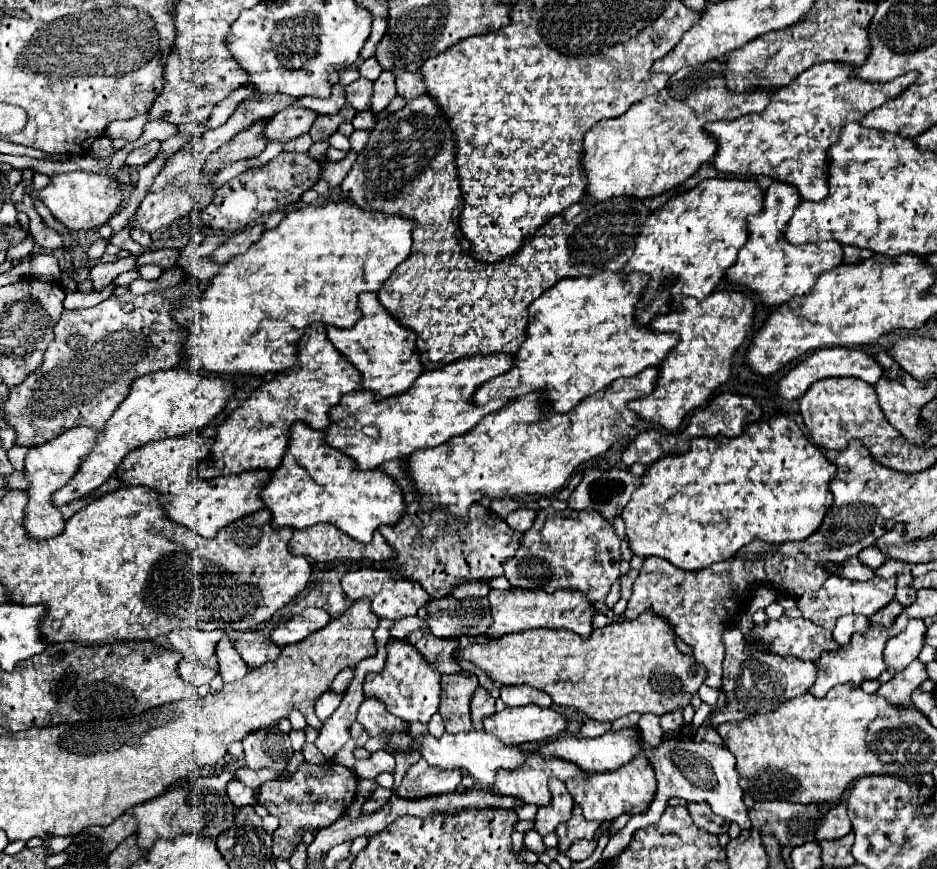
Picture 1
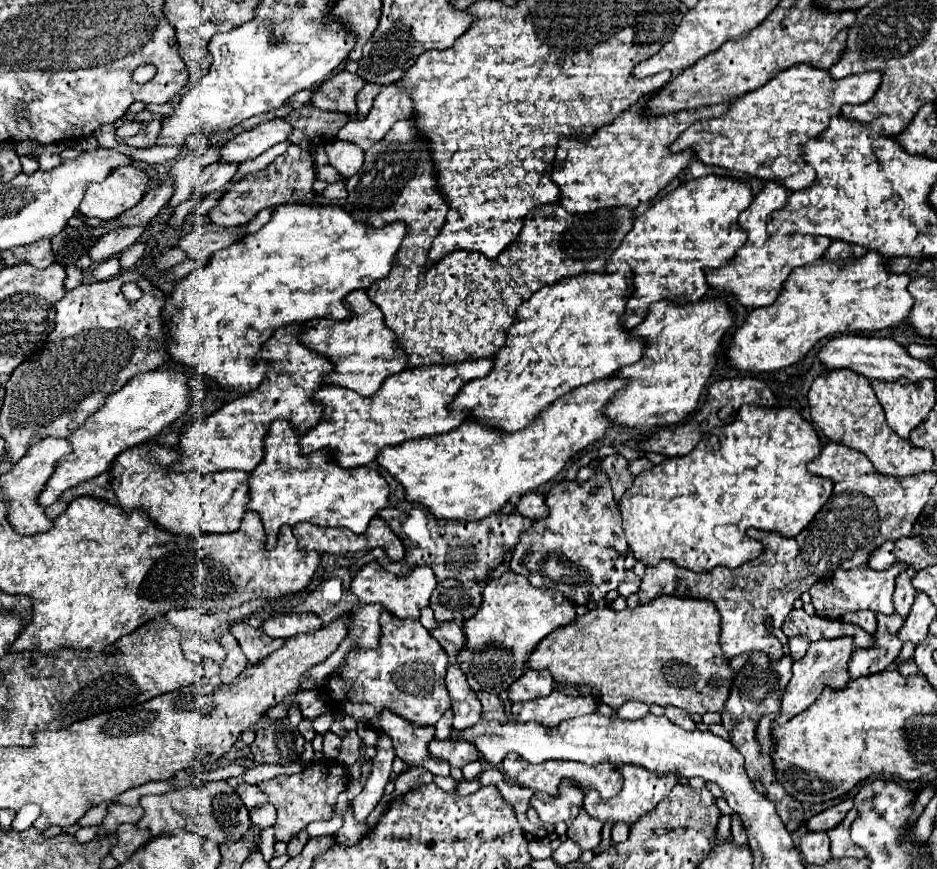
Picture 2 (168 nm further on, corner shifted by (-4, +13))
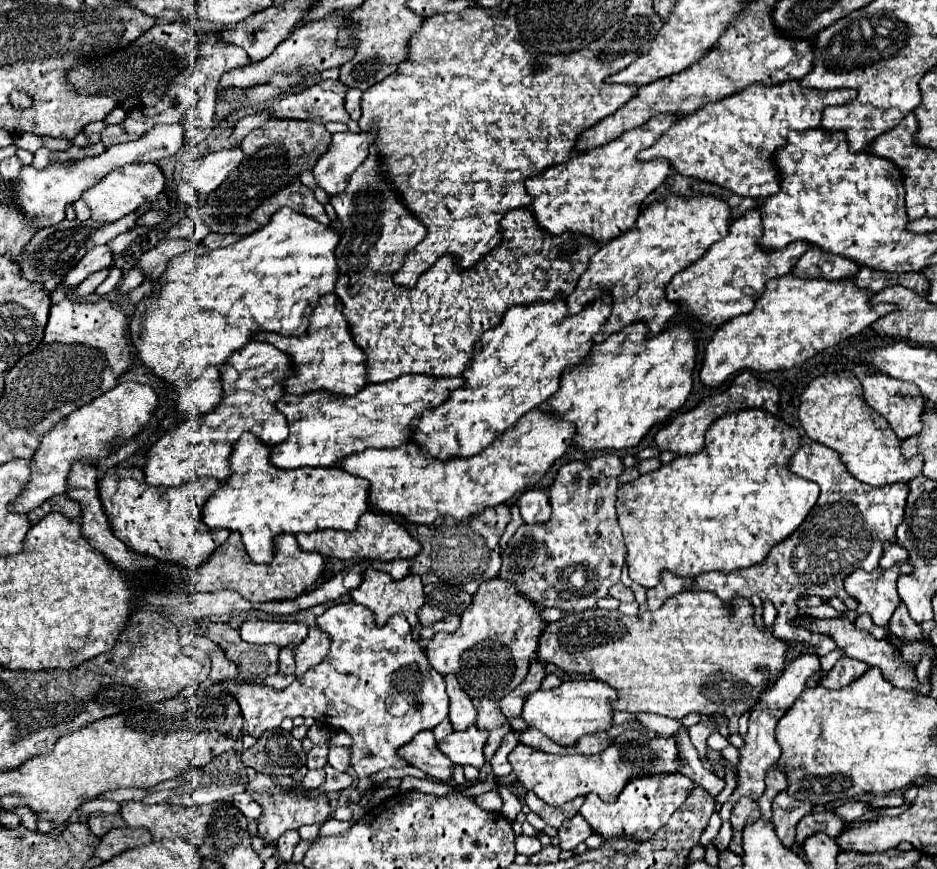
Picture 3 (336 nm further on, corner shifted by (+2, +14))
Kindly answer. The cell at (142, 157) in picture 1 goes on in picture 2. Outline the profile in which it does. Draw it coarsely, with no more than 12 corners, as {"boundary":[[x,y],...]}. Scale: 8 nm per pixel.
{"boundary":[[160,120],[146,122],[124,144],[148,148],[160,134]]}

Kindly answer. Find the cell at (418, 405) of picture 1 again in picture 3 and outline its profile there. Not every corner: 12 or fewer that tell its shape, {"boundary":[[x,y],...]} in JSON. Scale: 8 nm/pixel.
{"boundary":[[402,375],[356,395],[286,393],[280,469],[410,441],[464,377]]}

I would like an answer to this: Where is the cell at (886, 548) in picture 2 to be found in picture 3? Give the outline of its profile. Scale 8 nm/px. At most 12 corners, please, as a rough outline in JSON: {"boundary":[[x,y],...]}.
{"boundary":[[886,543],[880,559],[882,569],[906,561],[908,551],[898,543]]}

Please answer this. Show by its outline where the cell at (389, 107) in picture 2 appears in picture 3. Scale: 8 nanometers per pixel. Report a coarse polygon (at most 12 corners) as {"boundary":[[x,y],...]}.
{"boundary":[[334,133],[314,179],[328,193],[346,189],[374,133]]}

